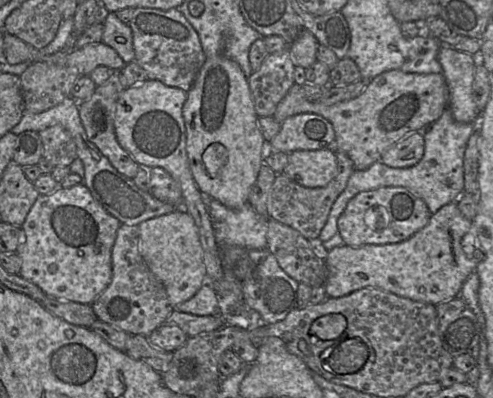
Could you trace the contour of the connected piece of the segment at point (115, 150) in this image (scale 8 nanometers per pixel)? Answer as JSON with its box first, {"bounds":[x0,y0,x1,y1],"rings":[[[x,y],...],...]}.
{"bounds":[79,71,140,179],"rings":[[[115,71],[108,80],[96,87],[94,93],[88,100],[79,102],[79,114],[88,139],[109,159],[119,173],[130,179],[134,179],[140,165],[121,147],[117,141],[114,128],[116,102],[120,94],[126,89],[121,83],[120,76],[121,71]]]}

